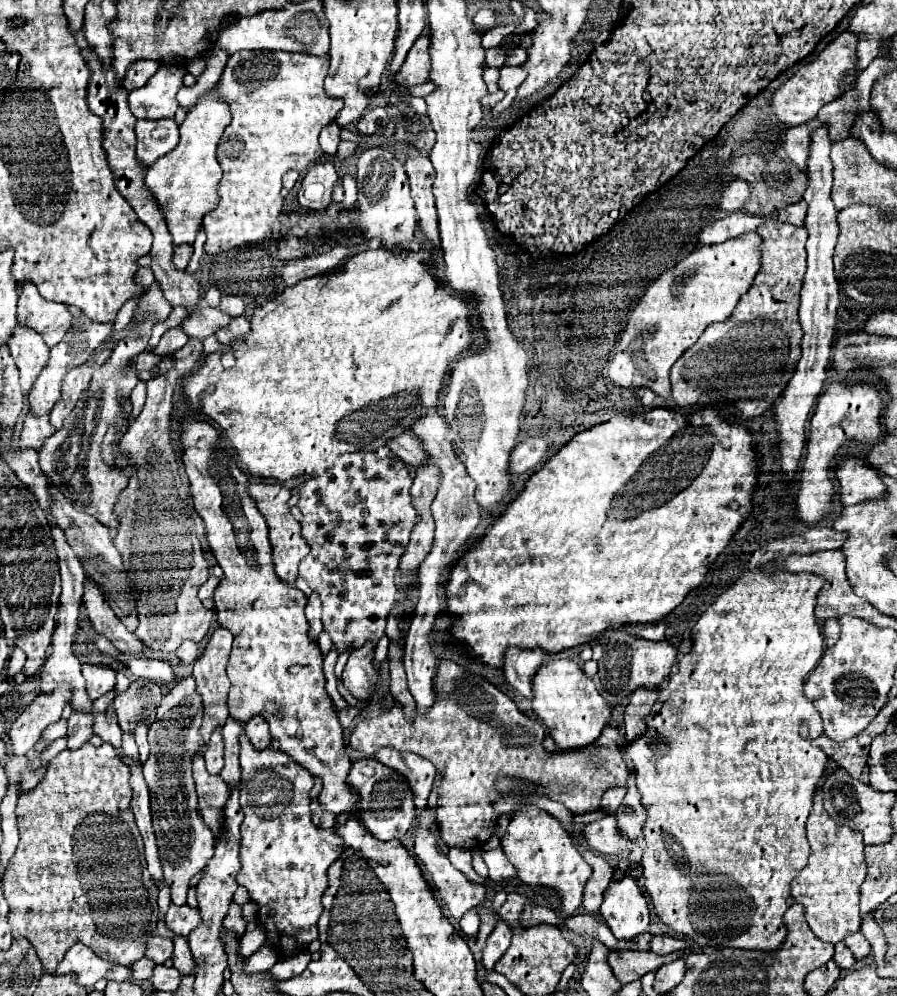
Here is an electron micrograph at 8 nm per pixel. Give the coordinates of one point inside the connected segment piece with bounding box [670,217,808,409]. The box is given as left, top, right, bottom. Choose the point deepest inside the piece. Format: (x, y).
(751, 355)

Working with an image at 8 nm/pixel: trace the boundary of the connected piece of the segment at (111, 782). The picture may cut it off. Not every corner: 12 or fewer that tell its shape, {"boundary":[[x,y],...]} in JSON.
{"boundary":[[110,743],[18,799],[2,879],[48,973],[132,967],[158,887]]}

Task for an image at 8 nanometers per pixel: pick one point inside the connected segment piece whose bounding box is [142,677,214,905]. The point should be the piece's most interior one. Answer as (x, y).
(185, 843)

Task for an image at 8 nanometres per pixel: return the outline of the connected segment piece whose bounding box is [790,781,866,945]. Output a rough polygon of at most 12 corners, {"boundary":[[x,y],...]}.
{"boundary":[[822,783],[806,823],[808,865],[790,883],[812,933],[860,929],[862,835],[834,823]]}

